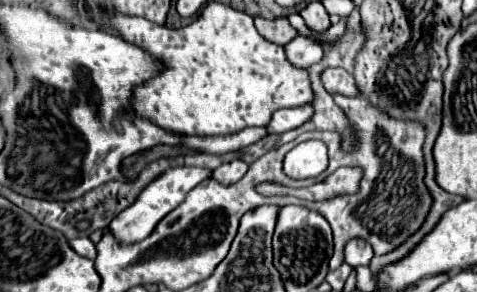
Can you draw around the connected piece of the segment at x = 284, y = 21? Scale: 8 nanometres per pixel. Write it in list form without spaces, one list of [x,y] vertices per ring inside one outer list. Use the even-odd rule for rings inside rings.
[[[255,17],[255,27],[261,37],[267,41],[277,43],[281,46],[286,45],[289,41],[298,36],[297,31],[291,27],[287,18],[277,18],[274,20]]]

